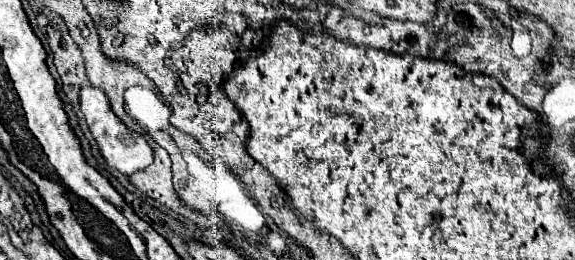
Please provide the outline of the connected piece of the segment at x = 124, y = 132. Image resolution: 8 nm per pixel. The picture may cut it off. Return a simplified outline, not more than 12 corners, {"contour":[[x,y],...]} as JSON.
{"contour":[[82,87],[80,109],[100,155],[124,175],[152,165],[140,133],[112,113],[102,89]]}

